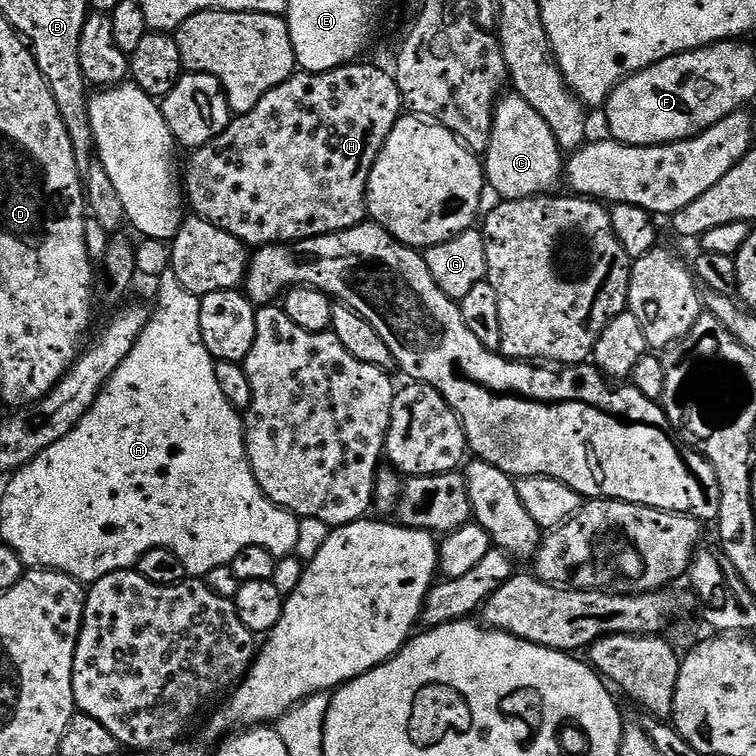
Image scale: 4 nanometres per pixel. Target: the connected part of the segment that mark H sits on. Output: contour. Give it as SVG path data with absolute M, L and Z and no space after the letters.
M353 62L342 68L335 68L329 72L306 72L297 70L282 86L274 86L254 110L236 116L227 130L218 134L201 148L195 149L188 160L188 168L182 172L182 191L186 197L186 204L195 215L208 220L214 226L226 230L226 234L234 234L246 246L263 246L266 244L291 244L294 240L309 240L315 236L328 236L332 232L341 232L365 223L368 216L368 179L372 173L374 162L383 150L386 138L390 138L390 130L394 130L397 120L402 115L402 101L400 91L396 85L396 77L391 71L383 72L372 64Z

